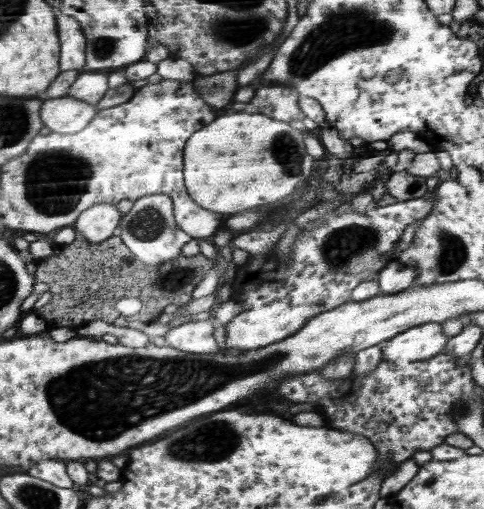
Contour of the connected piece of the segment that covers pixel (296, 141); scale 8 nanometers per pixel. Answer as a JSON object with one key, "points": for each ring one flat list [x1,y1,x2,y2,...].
{"points":[[239,111,221,115,207,127,195,131,195,135,187,139,184,149,184,186,189,191,191,199,199,207,221,213,225,217,259,205,275,203,290,196,297,188,303,186,314,172,312,169,314,159,305,150,301,130,293,129,290,123,271,119,261,113,251,115]]}

